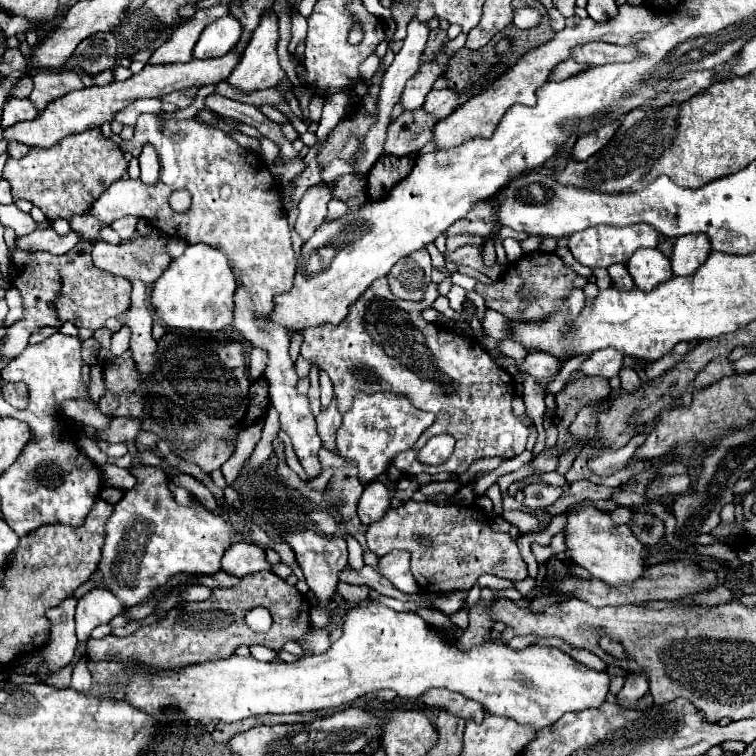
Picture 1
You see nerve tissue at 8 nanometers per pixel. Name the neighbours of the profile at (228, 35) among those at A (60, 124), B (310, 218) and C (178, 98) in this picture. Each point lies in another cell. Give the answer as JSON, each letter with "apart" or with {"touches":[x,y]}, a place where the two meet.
{"A":{"touches":[213,57]},"B":"apart","C":"apart"}

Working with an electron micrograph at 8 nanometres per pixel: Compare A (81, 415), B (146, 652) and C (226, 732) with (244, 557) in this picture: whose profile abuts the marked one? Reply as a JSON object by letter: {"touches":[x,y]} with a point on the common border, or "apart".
{"A":"apart","B":{"touches":[255,571]},"C":"apart"}

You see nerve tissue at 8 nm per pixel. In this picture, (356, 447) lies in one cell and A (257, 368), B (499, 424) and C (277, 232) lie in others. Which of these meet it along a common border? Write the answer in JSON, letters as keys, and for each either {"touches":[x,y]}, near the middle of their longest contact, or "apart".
{"A":"apart","B":{"touches":[412,405]},"C":{"touches":[319,459]}}

